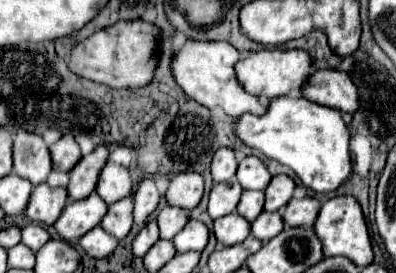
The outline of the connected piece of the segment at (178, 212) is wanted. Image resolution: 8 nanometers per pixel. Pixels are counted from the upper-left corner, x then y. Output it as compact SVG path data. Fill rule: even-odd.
M166 206L158 214L158 226L160 226L160 238L172 240L190 220L190 212L178 206Z

